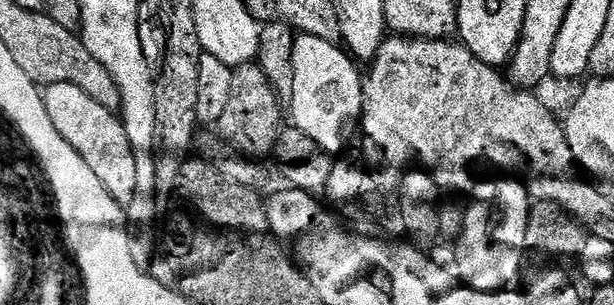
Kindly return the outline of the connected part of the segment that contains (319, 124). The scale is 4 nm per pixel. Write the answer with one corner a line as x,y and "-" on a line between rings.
298,34
294,39
292,52
292,100
288,104
288,114
294,117
293,125
300,132
308,132
320,148
324,148
332,156
338,156
347,149
346,141
350,133
355,133
362,117
362,83
363,75
358,75
355,59
341,45
320,40
311,34

